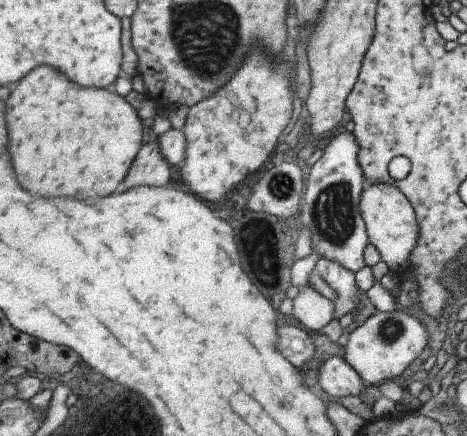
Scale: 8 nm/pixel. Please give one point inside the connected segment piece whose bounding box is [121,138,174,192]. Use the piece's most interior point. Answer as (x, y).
(148, 169)

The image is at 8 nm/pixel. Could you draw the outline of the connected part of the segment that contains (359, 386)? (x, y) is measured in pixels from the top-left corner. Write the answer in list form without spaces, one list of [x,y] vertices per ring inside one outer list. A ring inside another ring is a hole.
[[[337,355],[323,362],[316,385],[335,400],[341,396],[360,396],[365,388],[358,374]]]

